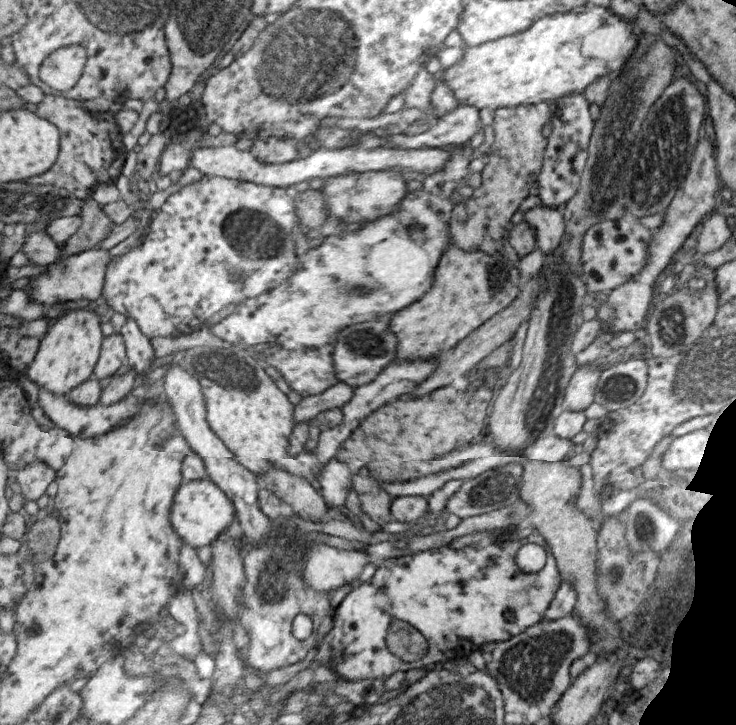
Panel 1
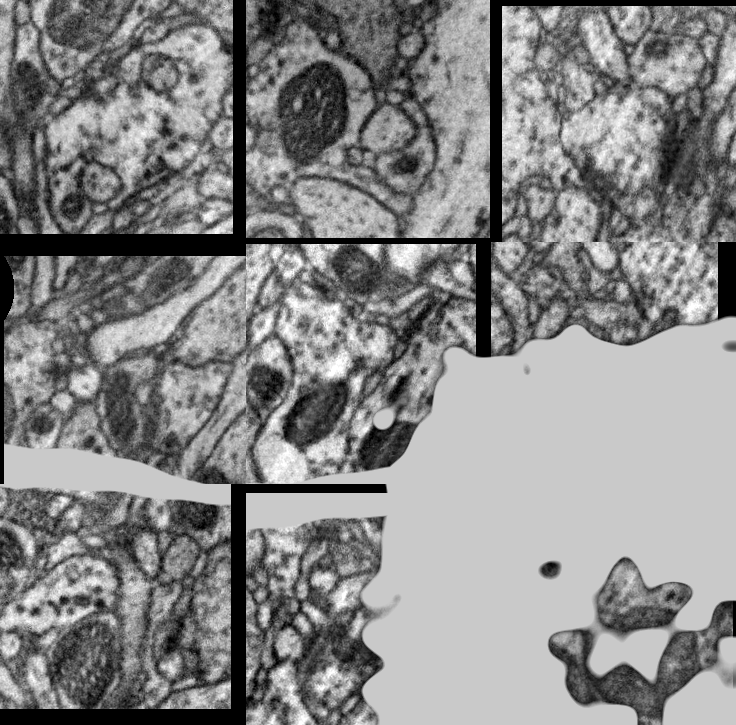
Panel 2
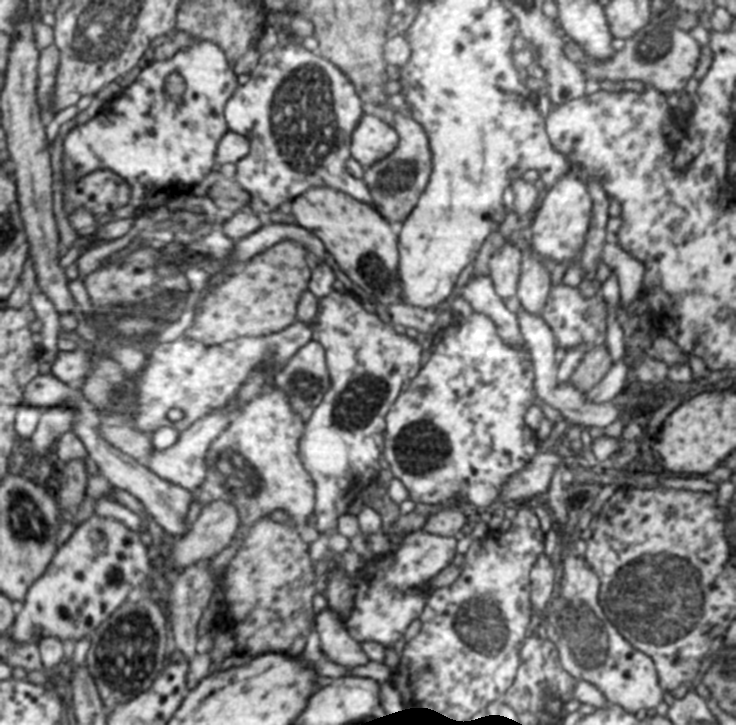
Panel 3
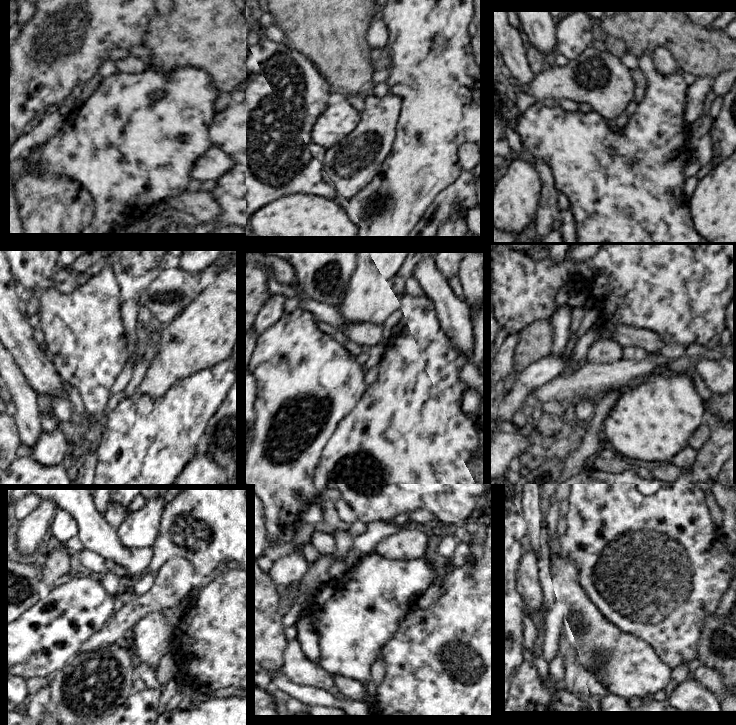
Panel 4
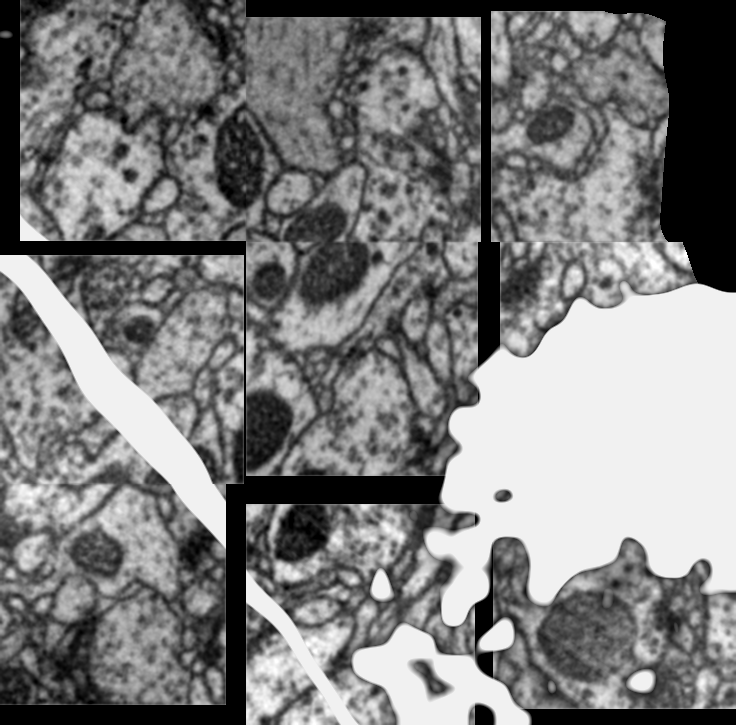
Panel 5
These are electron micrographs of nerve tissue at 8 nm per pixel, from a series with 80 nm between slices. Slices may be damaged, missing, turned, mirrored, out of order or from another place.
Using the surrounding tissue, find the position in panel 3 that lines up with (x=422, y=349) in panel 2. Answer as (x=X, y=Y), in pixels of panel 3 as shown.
(x=450, y=357)

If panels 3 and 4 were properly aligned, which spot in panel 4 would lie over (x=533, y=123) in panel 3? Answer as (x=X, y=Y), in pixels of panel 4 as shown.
(x=500, y=118)

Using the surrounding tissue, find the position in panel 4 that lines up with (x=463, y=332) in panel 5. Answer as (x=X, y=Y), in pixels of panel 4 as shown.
(x=501, y=270)

